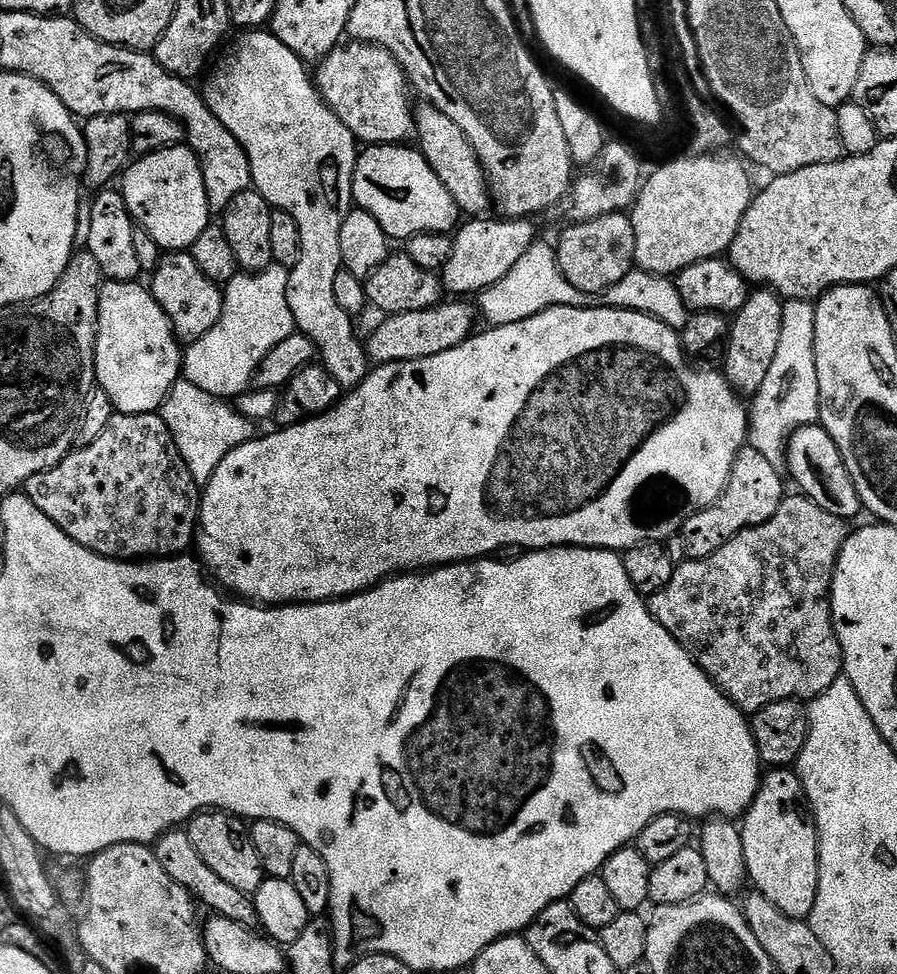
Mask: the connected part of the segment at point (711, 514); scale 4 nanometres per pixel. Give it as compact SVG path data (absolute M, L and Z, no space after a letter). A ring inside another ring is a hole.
M750 446L741 448L732 467L728 485L713 504L696 512L683 524L678 533L684 560L701 560L718 550L727 540L742 530L766 522L778 510L786 489L780 481L781 473L758 450Z

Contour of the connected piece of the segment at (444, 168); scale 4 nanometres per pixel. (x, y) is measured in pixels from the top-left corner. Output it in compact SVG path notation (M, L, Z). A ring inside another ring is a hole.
M429 102L421 103L414 112L414 140L418 151L424 155L430 170L438 174L438 182L450 190L450 198L454 198L457 209L465 212L465 217L480 218L490 208L490 193L486 187L486 177L481 169L478 158L462 130L458 130L452 119L446 118L442 110L438 110Z

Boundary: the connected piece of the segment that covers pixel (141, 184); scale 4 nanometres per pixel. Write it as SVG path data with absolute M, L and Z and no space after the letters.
M187 146L145 152L123 169L122 191L133 221L158 242L161 250L183 252L210 226L206 182L198 158Z

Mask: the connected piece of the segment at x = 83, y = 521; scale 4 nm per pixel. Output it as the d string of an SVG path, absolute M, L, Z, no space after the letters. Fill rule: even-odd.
M154 412L150 414L126 414L125 416L113 414L106 430L102 430L102 434L98 434L98 438L94 438L94 442L90 442L90 446L77 447L68 453L65 460L58 462L58 466L46 470L42 474L34 474L34 478L30 478L24 483L22 491L25 496L30 498L30 502L34 502L34 506L38 506L38 510L42 510L42 514L46 514L46 518L50 518L50 522L54 522L54 526L58 526L58 530L62 530L67 536L74 538L74 542L78 542L78 546L86 546L86 550L97 552L99 556L109 556L111 560L139 562L145 558L183 556L193 547L200 519L201 489L192 481L192 475L186 462L182 462L182 454L178 454L178 446L170 434L166 422Z

